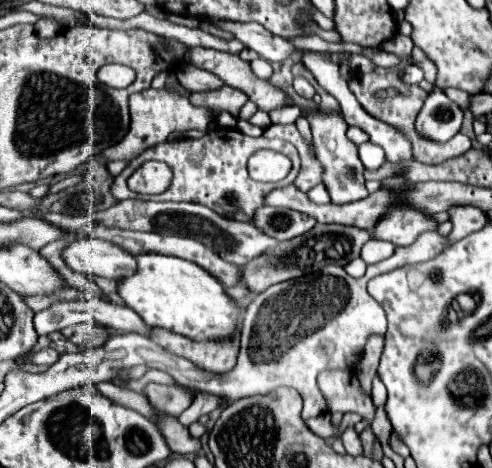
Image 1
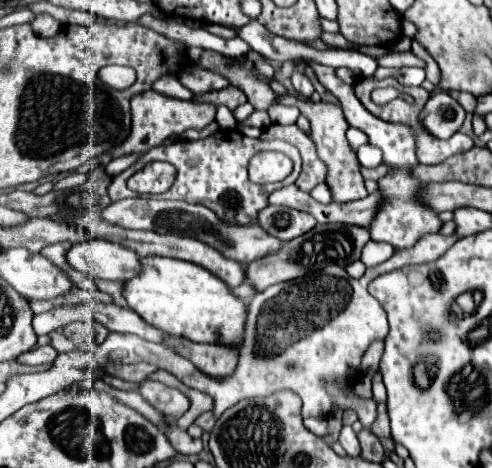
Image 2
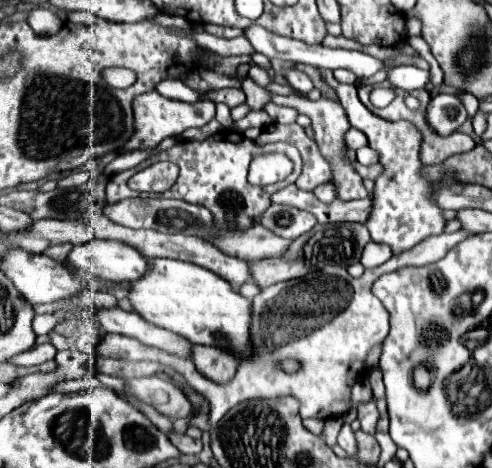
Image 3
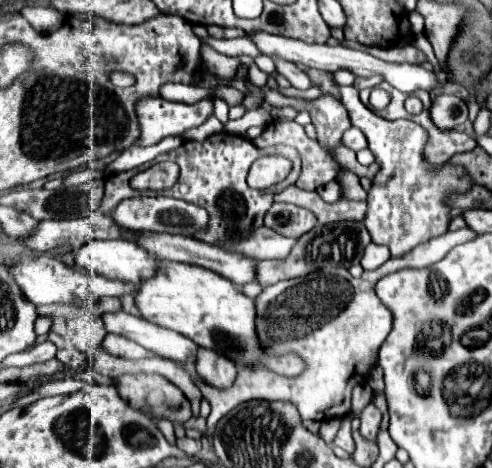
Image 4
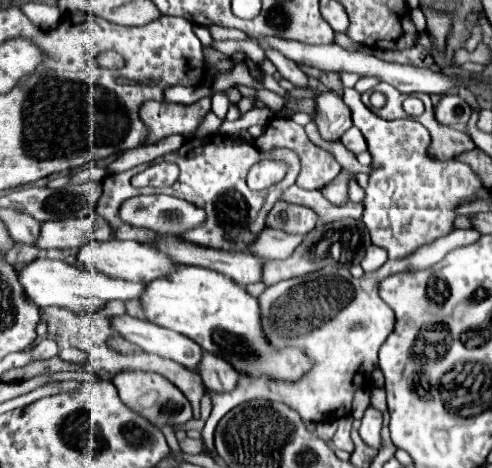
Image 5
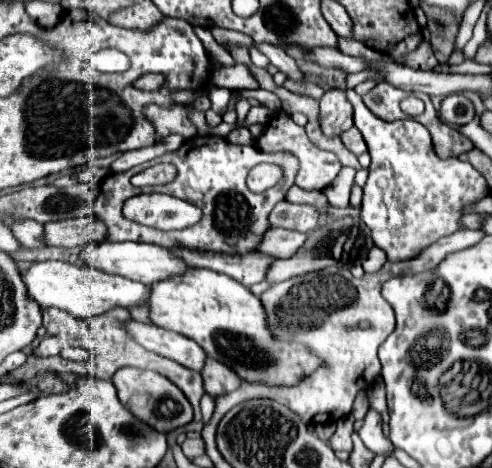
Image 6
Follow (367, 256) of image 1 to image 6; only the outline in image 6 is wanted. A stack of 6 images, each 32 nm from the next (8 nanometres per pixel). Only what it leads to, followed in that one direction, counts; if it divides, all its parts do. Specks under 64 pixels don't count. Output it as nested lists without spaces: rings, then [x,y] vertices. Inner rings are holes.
[[[374,246],[374,248],[368,252],[368,258],[362,262],[362,268],[364,268],[364,272],[378,272],[378,270],[384,266],[386,260],[388,260],[386,254],[384,254],[380,248]]]

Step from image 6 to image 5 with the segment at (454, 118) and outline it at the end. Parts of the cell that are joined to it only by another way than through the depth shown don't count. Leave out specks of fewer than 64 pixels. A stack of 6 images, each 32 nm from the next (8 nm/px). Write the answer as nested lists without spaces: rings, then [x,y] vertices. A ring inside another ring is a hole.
[[[448,94],[444,100],[440,100],[434,106],[434,118],[442,126],[466,124],[470,118],[470,104],[464,102],[460,96]]]

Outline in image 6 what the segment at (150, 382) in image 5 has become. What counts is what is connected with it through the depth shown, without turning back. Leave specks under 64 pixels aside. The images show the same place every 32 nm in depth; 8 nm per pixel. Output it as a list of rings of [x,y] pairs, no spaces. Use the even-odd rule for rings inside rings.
[[[122,368],[112,378],[120,402],[140,420],[144,420],[148,426],[156,428],[158,432],[170,432],[176,430],[188,422],[192,422],[192,406],[188,398],[176,388],[168,378],[160,376],[152,370],[136,370],[136,368]]]

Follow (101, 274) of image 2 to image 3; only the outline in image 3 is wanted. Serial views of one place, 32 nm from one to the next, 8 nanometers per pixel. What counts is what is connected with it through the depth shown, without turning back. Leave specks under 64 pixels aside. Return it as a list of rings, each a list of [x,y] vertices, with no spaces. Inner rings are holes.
[[[90,240],[70,250],[68,262],[86,274],[110,282],[132,282],[148,272],[148,260],[136,248],[116,240]]]

